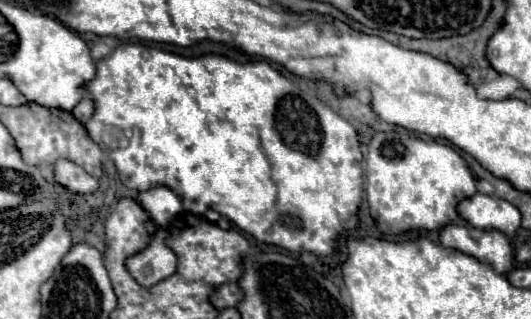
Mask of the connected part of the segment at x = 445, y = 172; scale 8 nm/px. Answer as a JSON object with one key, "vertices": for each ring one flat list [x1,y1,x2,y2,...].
{"vertices":[[374,133,374,137,368,143,368,155,366,155,366,199,370,207,370,215,386,235,398,235,402,231,422,229,422,231,436,231,450,221,458,217,456,205,472,197,476,193,474,177,466,165,466,161,448,145,436,143,436,141,422,141,404,133]]}

